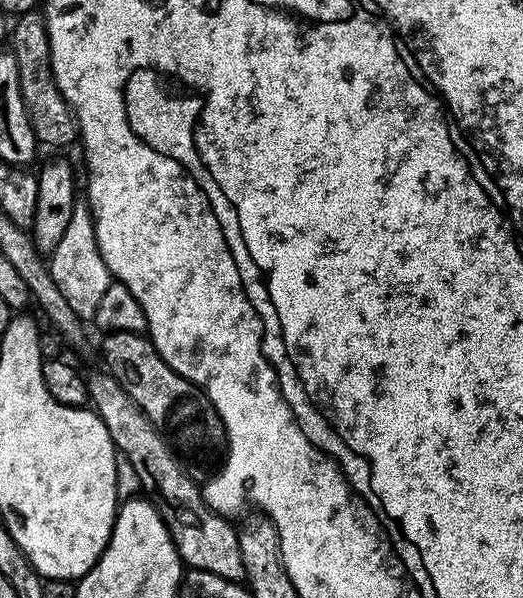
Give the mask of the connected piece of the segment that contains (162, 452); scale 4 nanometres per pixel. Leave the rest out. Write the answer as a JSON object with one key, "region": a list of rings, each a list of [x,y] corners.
{"region":[[[99,369],[94,376],[91,374],[86,380],[86,388],[90,394],[89,406],[104,421],[104,429],[108,429],[117,454],[132,461],[140,476],[142,491],[161,511],[162,520],[170,531],[172,541],[178,546],[178,556],[182,558],[183,564],[195,571],[216,573],[216,577],[241,580],[246,570],[236,527],[230,524],[233,522],[227,516],[217,515],[202,500],[199,484],[194,484],[186,476],[186,471],[182,468],[183,460],[176,454],[166,436],[155,429],[152,421],[148,421],[136,401],[132,401],[132,397],[128,397],[128,393],[120,389],[109,371]]]}

